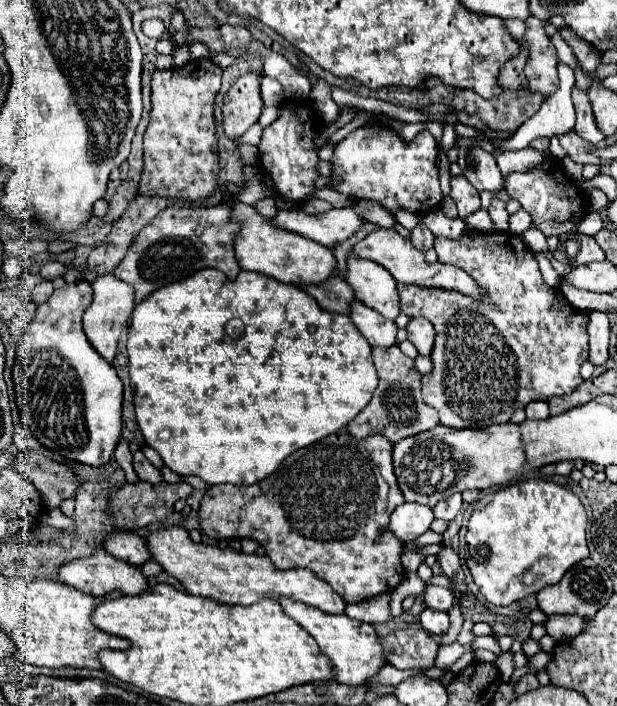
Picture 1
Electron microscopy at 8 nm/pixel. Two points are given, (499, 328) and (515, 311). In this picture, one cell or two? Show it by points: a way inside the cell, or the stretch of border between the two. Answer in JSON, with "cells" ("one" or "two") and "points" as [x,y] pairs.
{"cells":"one","points":[[504,318]]}

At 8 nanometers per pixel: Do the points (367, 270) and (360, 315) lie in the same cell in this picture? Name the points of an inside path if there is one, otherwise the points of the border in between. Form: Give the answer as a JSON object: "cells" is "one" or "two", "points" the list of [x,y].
{"cells":"two","points":[[354,300],[361,301],[361,303],[364,303],[367,307],[370,307],[371,309],[377,311],[377,313],[380,313],[385,319],[393,320]]}

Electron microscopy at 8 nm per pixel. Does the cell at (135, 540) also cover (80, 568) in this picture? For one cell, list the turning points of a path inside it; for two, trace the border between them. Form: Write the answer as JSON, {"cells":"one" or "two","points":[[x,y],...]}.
{"cells":"two","points":[[102,548],[109,555],[113,555],[113,557],[121,559],[121,561],[139,566]]}

